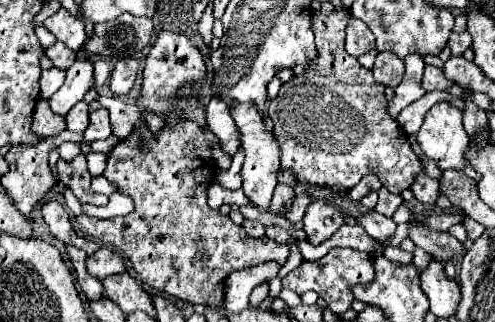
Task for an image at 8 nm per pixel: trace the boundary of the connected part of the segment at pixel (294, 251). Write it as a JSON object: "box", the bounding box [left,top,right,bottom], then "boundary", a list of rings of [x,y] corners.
{"box":[278,244,304,279],"boundary":[[[290,244],[289,249],[290,255],[288,257],[288,260],[279,271],[278,277],[280,279],[285,277],[285,275],[287,275],[287,273],[292,271],[293,269],[297,268],[304,260],[296,244]]]}

